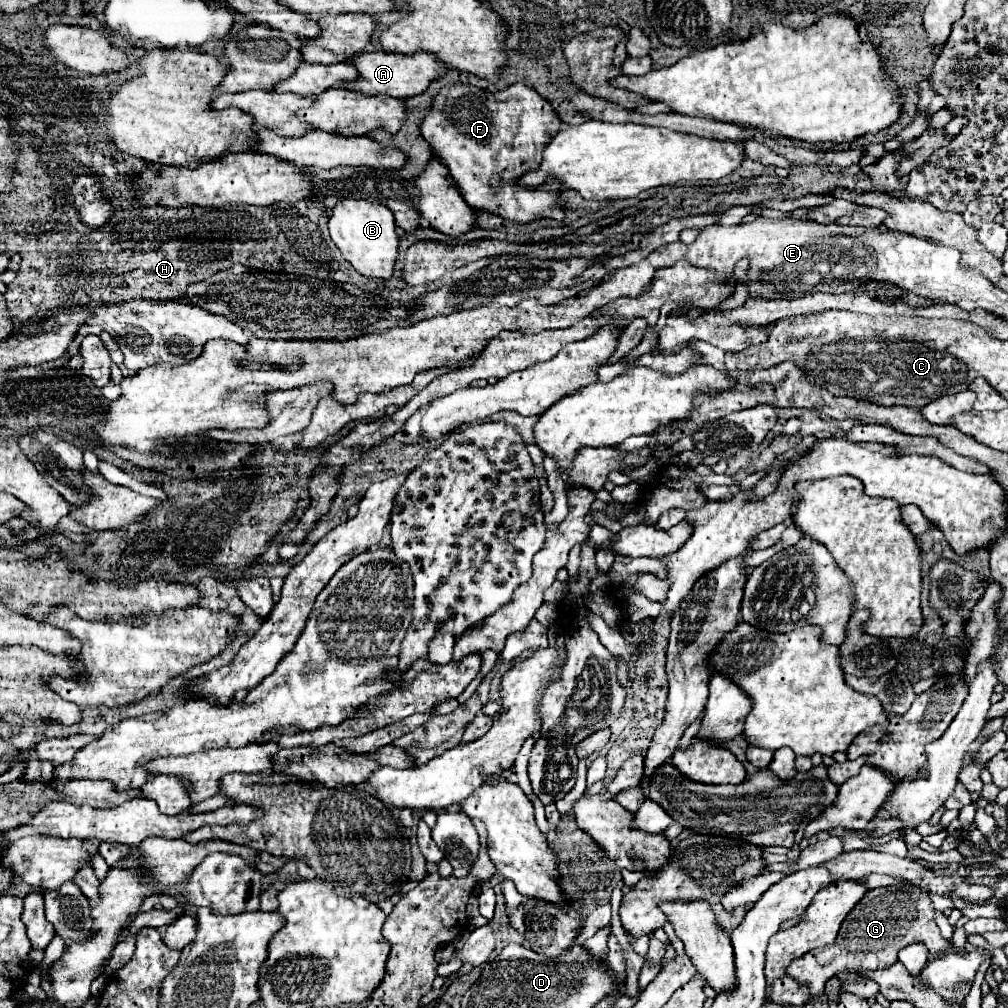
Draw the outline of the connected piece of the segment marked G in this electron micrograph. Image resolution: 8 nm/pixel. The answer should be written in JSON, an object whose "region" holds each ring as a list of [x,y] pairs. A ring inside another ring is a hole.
{"region":[[[902,887],[898,893],[886,891],[882,895],[880,891],[882,889],[868,891],[864,899],[848,913],[834,945],[816,947],[788,965],[786,975],[808,987],[810,999],[820,997],[826,981],[838,973],[862,973],[890,967],[898,961],[898,951],[910,943],[924,943],[928,945],[930,953],[942,953],[950,947],[950,943],[940,935],[934,921],[932,901],[926,893],[918,891],[918,887]]]}

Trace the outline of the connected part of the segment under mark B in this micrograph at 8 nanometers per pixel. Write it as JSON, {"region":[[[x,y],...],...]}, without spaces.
{"region":[[[342,199],[334,209],[328,221],[330,237],[336,247],[342,251],[344,259],[364,277],[390,279],[394,263],[398,259],[398,235],[392,211],[380,203],[366,199]]]}

